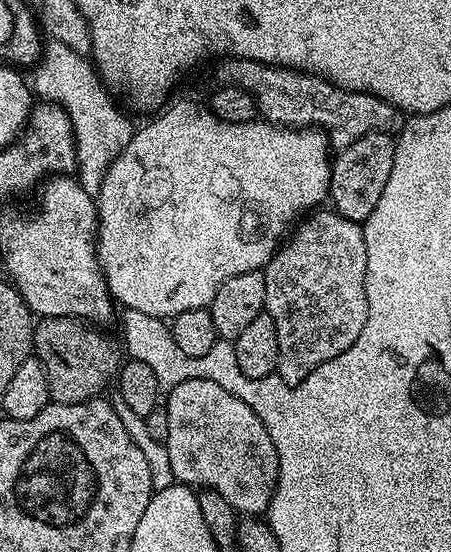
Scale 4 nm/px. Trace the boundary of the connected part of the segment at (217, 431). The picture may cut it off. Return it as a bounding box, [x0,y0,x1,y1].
[164,381,278,516]

